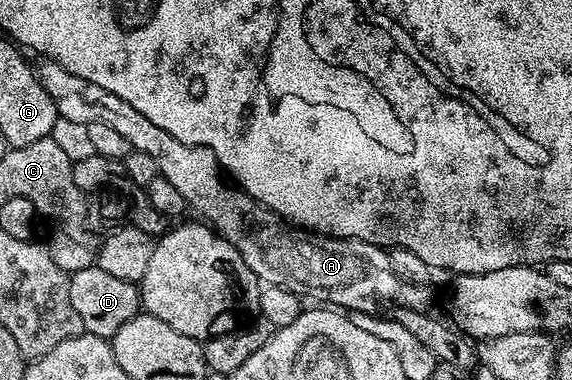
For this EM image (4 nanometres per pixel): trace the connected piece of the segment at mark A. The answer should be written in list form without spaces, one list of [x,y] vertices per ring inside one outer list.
[[[40,63],[43,64],[37,67],[39,80],[45,93],[53,97],[59,117],[86,124],[110,125],[117,129],[117,133],[121,133],[121,137],[125,137],[125,141],[129,141],[132,152],[147,153],[155,162],[158,174],[181,193],[186,206],[191,211],[195,210],[199,214],[196,216],[206,220],[230,246],[232,243],[236,253],[243,258],[244,265],[257,278],[264,279],[264,284],[284,287],[300,297],[312,295],[315,299],[324,299],[327,302],[324,304],[339,309],[363,309],[371,305],[367,303],[375,302],[396,303],[414,313],[428,310],[428,288],[402,283],[393,273],[384,248],[374,243],[334,237],[310,239],[307,236],[310,234],[292,229],[274,211],[258,203],[246,191],[232,186],[208,147],[191,147],[177,141],[177,137],[153,125],[149,117],[137,113],[133,105],[125,105],[121,97],[113,97],[113,93],[101,89],[101,85],[93,85],[93,81],[85,81],[85,77],[77,77],[77,73],[69,73],[69,69],[61,69],[59,63]]]

